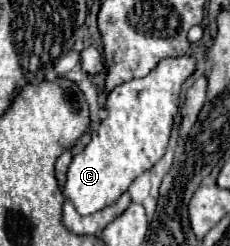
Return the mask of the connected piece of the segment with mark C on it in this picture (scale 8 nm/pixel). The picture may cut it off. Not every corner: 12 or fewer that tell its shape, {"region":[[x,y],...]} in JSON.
{"region":[[194,56],[116,86],[62,188],[80,214],[166,152]]}

